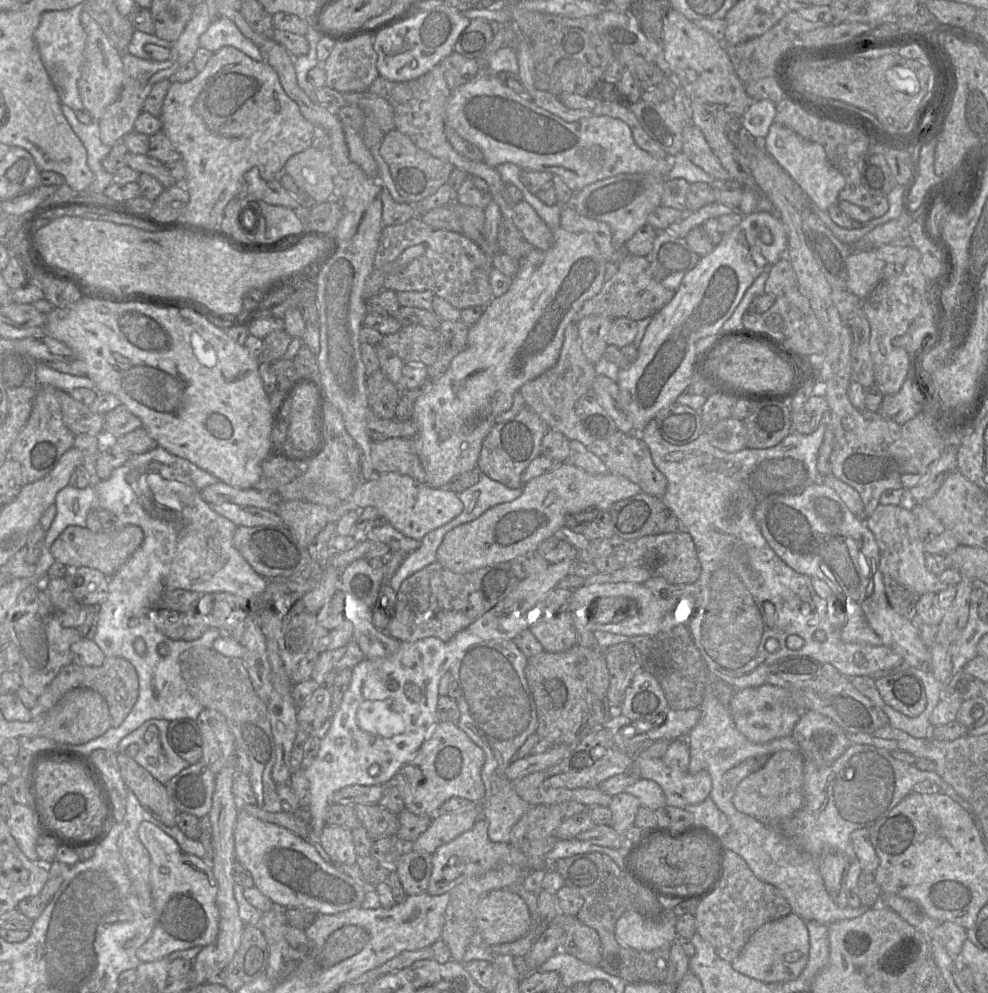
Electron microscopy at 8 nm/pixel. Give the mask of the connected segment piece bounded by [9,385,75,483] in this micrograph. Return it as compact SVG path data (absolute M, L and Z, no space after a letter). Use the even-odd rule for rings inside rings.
M40 385L30 416L9 450L9 458L20 463L25 483L44 478L58 464L62 455L74 446L75 435L63 422L57 389L51 385Z

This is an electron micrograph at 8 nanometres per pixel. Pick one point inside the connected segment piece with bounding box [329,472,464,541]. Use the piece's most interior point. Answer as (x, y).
(414, 508)

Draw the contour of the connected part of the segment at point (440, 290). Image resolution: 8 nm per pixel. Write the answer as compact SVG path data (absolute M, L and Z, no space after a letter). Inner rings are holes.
M420 217L401 225L383 227L374 258L375 269L395 261L406 249L418 244L426 246L424 255L414 259L402 271L388 275L383 283L384 289L396 292L429 290L460 311L471 307L486 308L493 301L491 260L480 246L461 233L435 229Z

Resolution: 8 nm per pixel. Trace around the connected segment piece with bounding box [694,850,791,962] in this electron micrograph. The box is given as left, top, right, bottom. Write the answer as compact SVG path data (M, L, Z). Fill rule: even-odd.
M727 850L719 880L713 892L699 902L694 917L696 932L712 945L720 958L732 962L759 927L789 913L791 907L782 892L759 880L742 857Z

